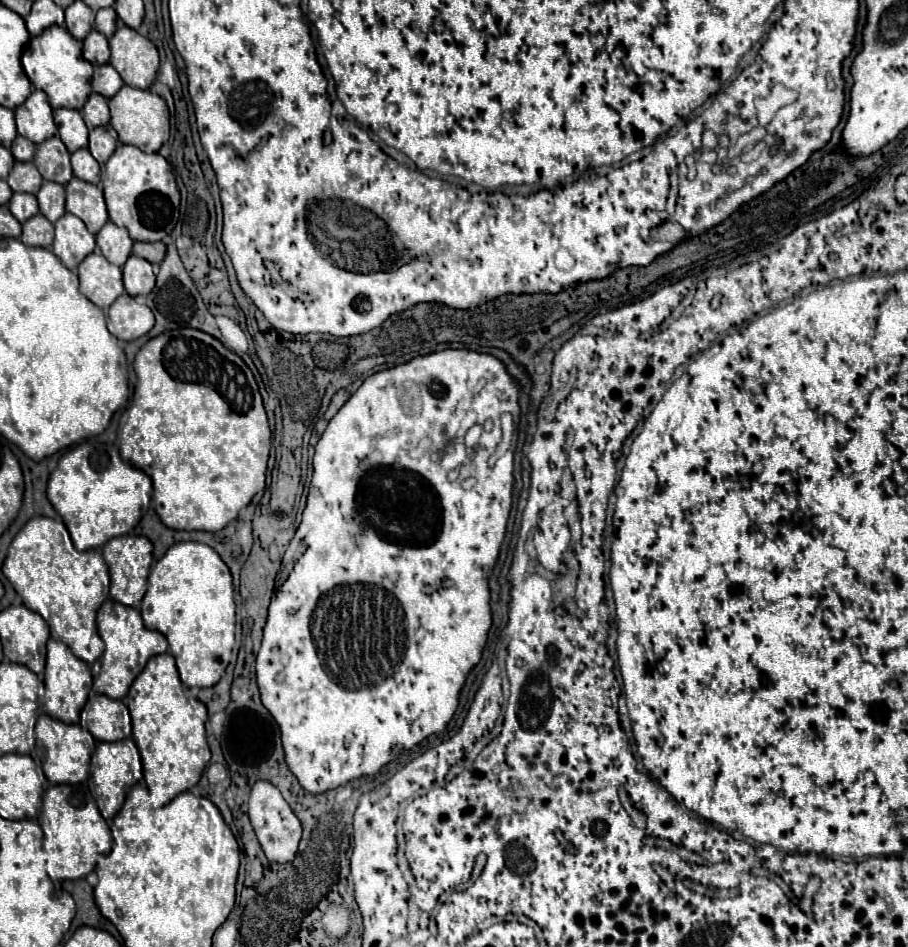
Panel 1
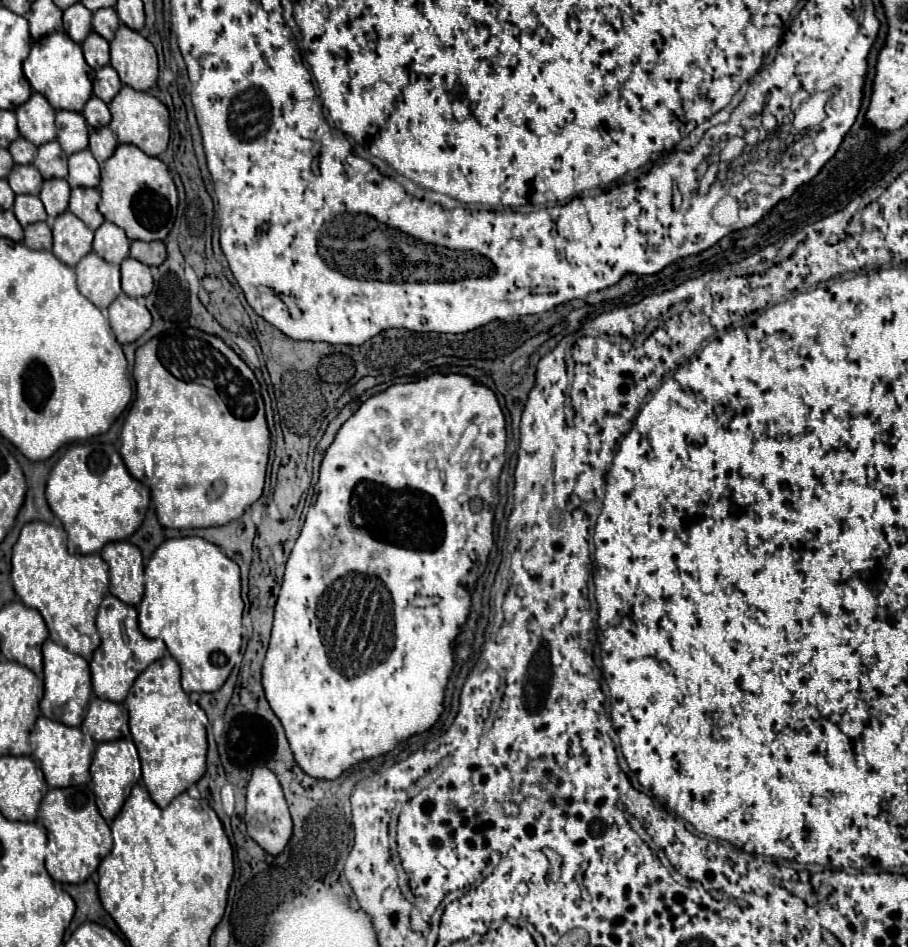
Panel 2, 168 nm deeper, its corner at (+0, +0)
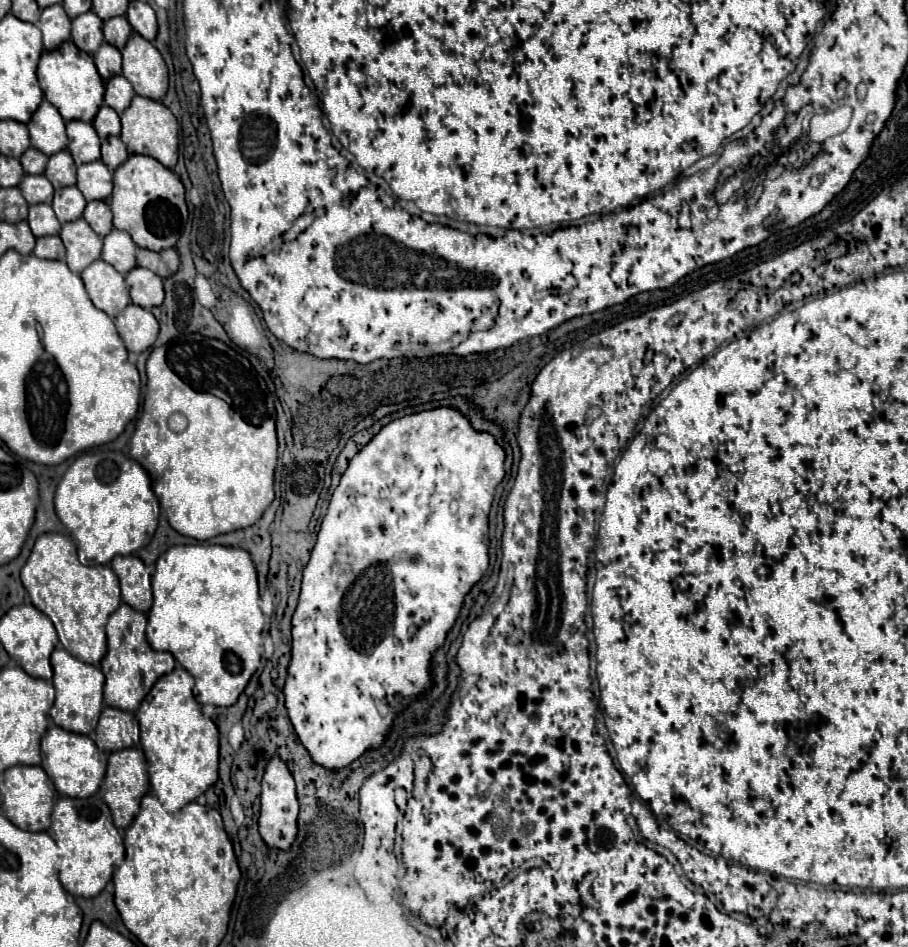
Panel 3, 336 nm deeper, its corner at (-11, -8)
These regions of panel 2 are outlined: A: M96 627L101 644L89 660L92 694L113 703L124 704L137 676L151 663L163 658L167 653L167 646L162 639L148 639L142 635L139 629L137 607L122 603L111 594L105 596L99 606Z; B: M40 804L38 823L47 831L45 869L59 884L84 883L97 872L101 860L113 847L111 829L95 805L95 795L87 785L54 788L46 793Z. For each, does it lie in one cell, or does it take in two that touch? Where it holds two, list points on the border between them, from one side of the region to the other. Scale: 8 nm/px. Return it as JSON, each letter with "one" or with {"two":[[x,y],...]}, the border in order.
{"A":"one","B":"one"}

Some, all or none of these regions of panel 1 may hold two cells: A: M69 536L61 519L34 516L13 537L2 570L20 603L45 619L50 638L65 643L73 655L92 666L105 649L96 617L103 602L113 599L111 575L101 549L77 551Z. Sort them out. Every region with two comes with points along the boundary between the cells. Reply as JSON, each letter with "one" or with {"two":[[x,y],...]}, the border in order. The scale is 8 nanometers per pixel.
{"A":"one"}

